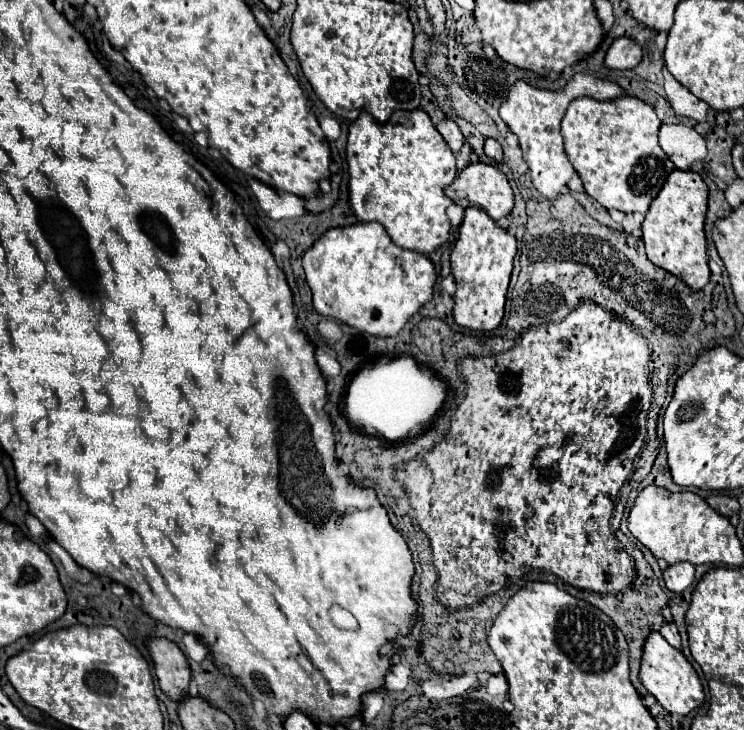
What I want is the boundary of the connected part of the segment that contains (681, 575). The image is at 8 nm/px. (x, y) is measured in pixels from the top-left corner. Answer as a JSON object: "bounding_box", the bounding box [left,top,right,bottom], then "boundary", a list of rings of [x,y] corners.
{"bounding_box":[664,562,694,592],"boundary":[[[690,562],[668,566],[664,570],[664,582],[666,582],[666,588],[672,592],[686,590],[694,582],[694,566]]]}

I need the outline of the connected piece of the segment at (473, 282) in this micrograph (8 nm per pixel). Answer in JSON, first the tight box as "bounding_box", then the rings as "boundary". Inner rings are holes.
{"bounding_box":[450,208,516,330],"boundary":[[[468,208],[460,226],[460,236],[450,252],[452,276],[456,280],[454,322],[472,330],[494,330],[504,316],[506,290],[516,256],[516,238],[498,228],[492,218],[480,208]]]}

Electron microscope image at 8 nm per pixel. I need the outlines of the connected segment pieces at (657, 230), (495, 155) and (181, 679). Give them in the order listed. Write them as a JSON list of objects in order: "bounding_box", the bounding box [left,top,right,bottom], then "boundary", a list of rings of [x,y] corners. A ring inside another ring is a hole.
[{"bounding_box":[642,172,710,290],"boundary":[[[670,172],[668,180],[664,182],[658,198],[650,204],[646,220],[642,222],[644,230],[644,244],[648,258],[668,270],[670,274],[678,276],[686,282],[692,290],[700,290],[710,280],[708,268],[708,254],[706,254],[706,236],[704,236],[704,220],[706,220],[706,200],[708,200],[708,186],[696,172]]]},{"bounding_box":[484,138,502,164],"boundary":[[[488,138],[486,144],[484,144],[484,152],[486,152],[486,156],[488,156],[490,160],[494,160],[496,164],[502,162],[502,146],[500,146],[496,140]]]},{"bounding_box":[148,638,190,700],"boundary":[[[150,638],[148,652],[154,660],[154,670],[160,688],[172,700],[182,700],[188,694],[190,682],[190,666],[182,650],[168,638]]]}]

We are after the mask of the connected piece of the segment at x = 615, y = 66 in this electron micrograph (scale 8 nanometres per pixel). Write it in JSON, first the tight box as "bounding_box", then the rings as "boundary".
{"bounding_box":[604,38,642,70],"boundary":[[[616,38],[614,44],[608,48],[604,64],[612,70],[630,70],[634,66],[638,66],[638,62],[642,60],[642,48],[640,44],[636,44],[634,38]]]}

